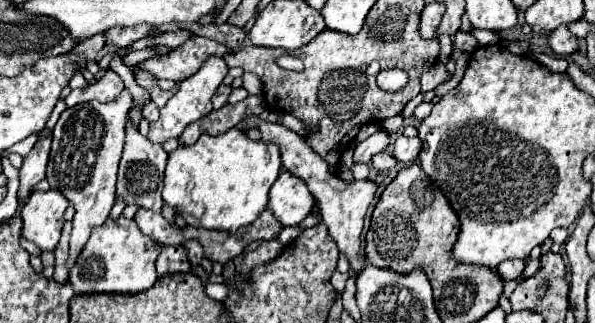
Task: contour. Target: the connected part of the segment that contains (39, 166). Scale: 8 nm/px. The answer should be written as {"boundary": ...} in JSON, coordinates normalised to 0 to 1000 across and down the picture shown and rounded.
{"boundary":[[[66,427],[62,446],[55,452],[55,464],[42,483],[42,502],[32,526],[35,539],[35,576],[32,576],[32,619],[45,619],[45,607],[52,601],[52,576],[59,576],[62,563],[69,563],[76,551],[76,514],[79,514],[79,489],[82,489],[82,464],[86,464],[86,427]]]}

